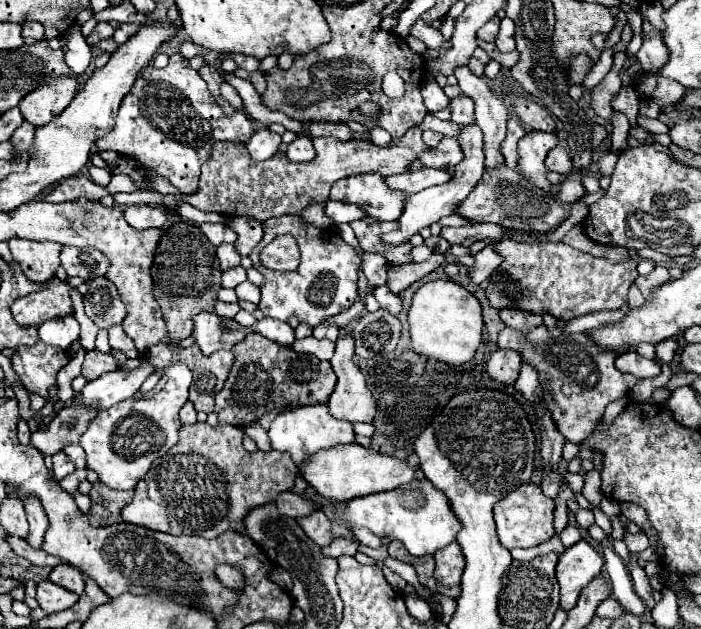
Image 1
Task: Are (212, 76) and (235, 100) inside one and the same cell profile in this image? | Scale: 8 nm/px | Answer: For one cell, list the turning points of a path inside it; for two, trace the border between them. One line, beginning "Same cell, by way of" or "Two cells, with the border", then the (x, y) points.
Two cells, with the border (224, 81), (221, 84), (221, 96), (235, 109)

